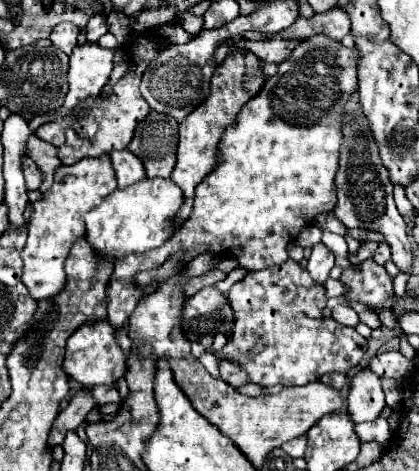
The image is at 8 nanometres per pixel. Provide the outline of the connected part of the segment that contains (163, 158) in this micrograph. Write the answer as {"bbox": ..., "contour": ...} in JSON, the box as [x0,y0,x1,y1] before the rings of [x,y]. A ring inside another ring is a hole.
{"bbox":[127,112,177,178],"contour":[[[149,112],[135,128],[135,136],[127,146],[141,158],[147,178],[169,178],[177,152],[177,120],[159,112]]]}

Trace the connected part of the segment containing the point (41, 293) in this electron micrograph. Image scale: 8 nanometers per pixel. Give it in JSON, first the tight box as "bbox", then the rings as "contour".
{"bbox":[21,156,117,300],"contour":[[[109,156],[85,158],[71,166],[59,166],[55,172],[53,186],[43,194],[41,200],[33,202],[33,216],[29,220],[27,244],[21,252],[23,258],[23,284],[29,288],[35,300],[49,300],[65,288],[65,270],[63,264],[69,256],[71,246],[85,234],[83,216],[101,204],[117,188],[115,172],[111,168]]]}

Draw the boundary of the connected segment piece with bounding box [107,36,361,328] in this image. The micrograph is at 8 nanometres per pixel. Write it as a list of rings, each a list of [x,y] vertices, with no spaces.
[[[311,36],[301,40],[291,56],[279,62],[277,74],[267,78],[261,94],[253,96],[249,104],[239,112],[235,124],[223,134],[219,144],[219,164],[213,174],[205,176],[195,188],[195,206],[189,220],[157,250],[135,252],[125,260],[115,262],[107,294],[109,294],[109,322],[115,328],[121,328],[131,312],[135,310],[139,298],[143,296],[137,288],[133,276],[139,270],[151,270],[161,266],[173,252],[187,250],[185,262],[193,260],[203,252],[215,252],[221,256],[231,256],[239,260],[239,266],[247,270],[261,270],[267,266],[283,264],[287,256],[287,244],[295,240],[301,228],[309,226],[319,214],[331,212],[335,208],[335,176],[339,168],[339,146],[341,146],[341,114],[349,100],[349,92],[357,90],[357,64],[359,64],[357,46],[345,48],[329,36]]]

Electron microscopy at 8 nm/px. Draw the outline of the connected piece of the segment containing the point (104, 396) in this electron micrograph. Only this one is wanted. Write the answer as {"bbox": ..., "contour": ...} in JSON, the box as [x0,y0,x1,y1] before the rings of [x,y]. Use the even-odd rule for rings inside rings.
{"bbox":[91,384,119,404],"contour":[[[111,384],[111,386],[93,386],[91,388],[93,390],[93,396],[95,396],[95,400],[97,400],[97,404],[109,404],[109,402],[113,402],[113,404],[119,404],[119,392],[117,392],[117,388]]]}

